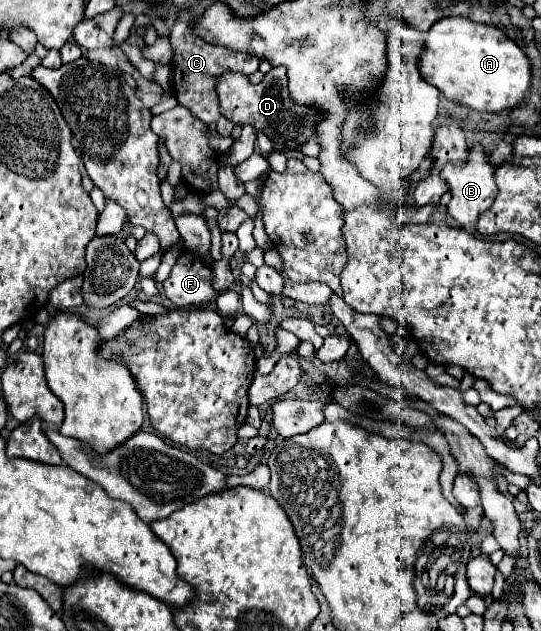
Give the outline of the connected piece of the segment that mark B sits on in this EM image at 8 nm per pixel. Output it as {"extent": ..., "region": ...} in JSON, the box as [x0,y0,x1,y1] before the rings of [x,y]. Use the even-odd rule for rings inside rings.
{"extent":[441,146,497,230],"region":[[[473,146],[467,152],[467,160],[463,164],[447,162],[441,170],[441,178],[449,182],[451,202],[447,204],[449,214],[453,218],[455,226],[461,226],[465,230],[473,230],[477,226],[477,218],[491,208],[493,200],[497,198],[497,184],[495,184],[495,166],[489,162],[489,154],[481,146]]]}

